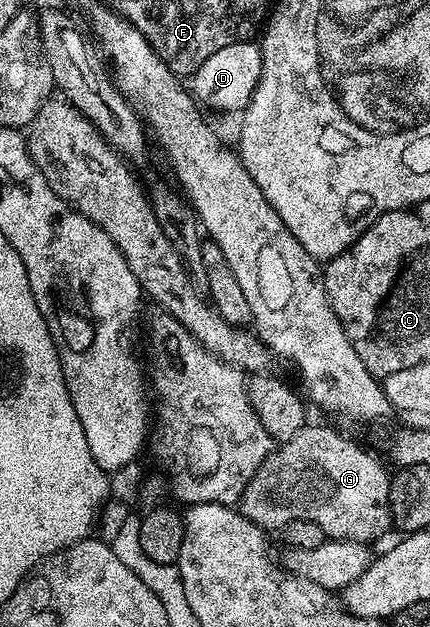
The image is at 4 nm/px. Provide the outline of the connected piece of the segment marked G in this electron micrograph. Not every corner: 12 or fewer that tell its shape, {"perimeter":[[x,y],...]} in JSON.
{"perimeter":[[311,424],[258,466],[238,510],[368,544],[394,524],[389,469]]}

